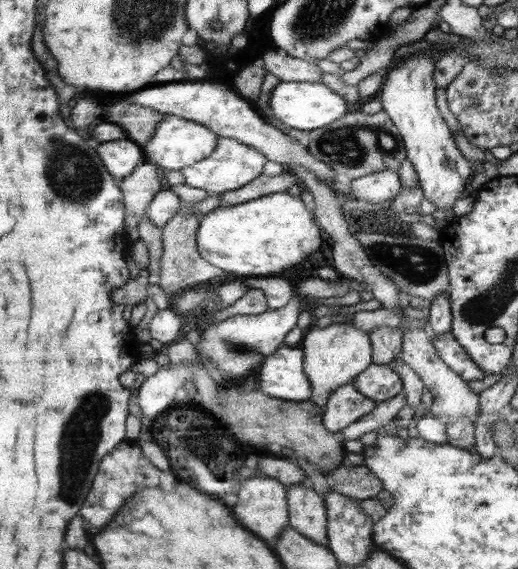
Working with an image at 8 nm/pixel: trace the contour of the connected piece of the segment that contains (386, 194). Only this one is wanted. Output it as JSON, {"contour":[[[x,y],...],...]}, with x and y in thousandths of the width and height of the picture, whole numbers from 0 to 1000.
{"contour":[[[757,297],[680,316],[676,323],[681,350],[701,350],[718,357],[761,350],[761,344],[776,332],[770,304]]]}

